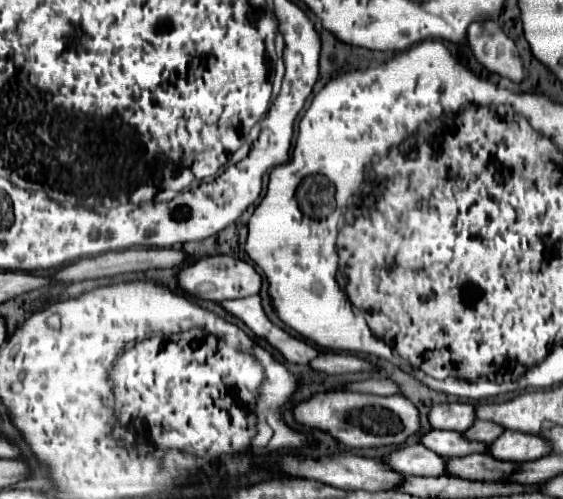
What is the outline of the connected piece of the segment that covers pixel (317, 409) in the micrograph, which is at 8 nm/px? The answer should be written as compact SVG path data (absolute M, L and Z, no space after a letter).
M330 391L316 393L292 407L294 419L308 427L320 429L332 435L344 447L390 447L402 445L408 437L416 435L420 429L418 409L402 395L378 397L352 391Z

